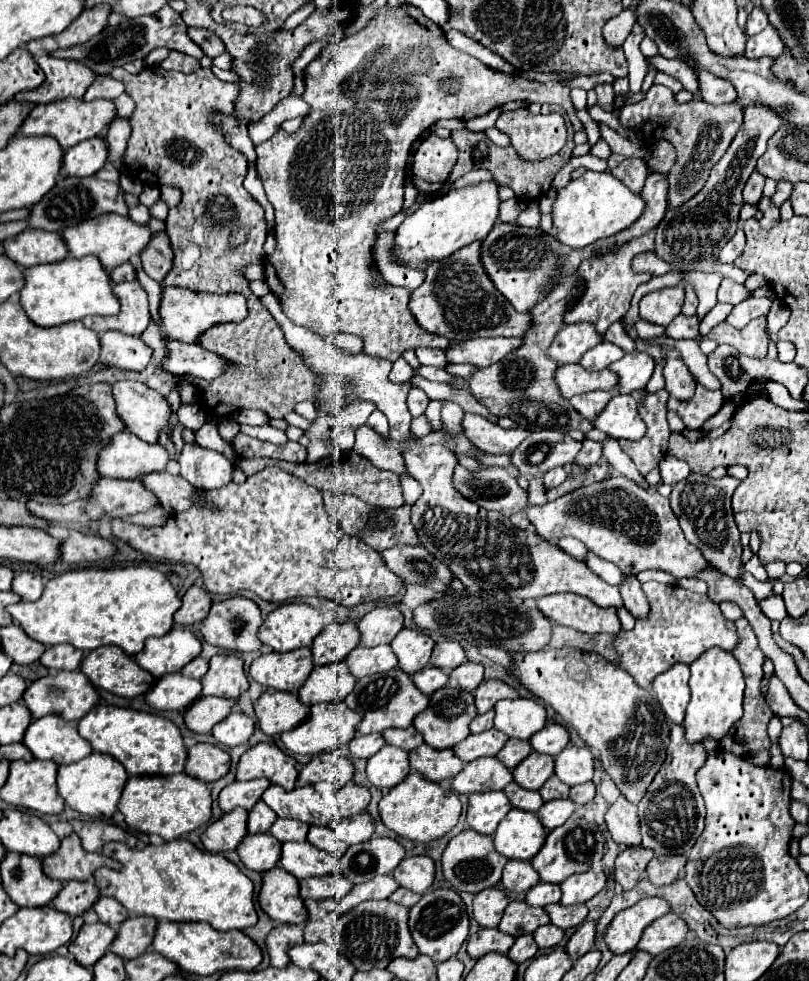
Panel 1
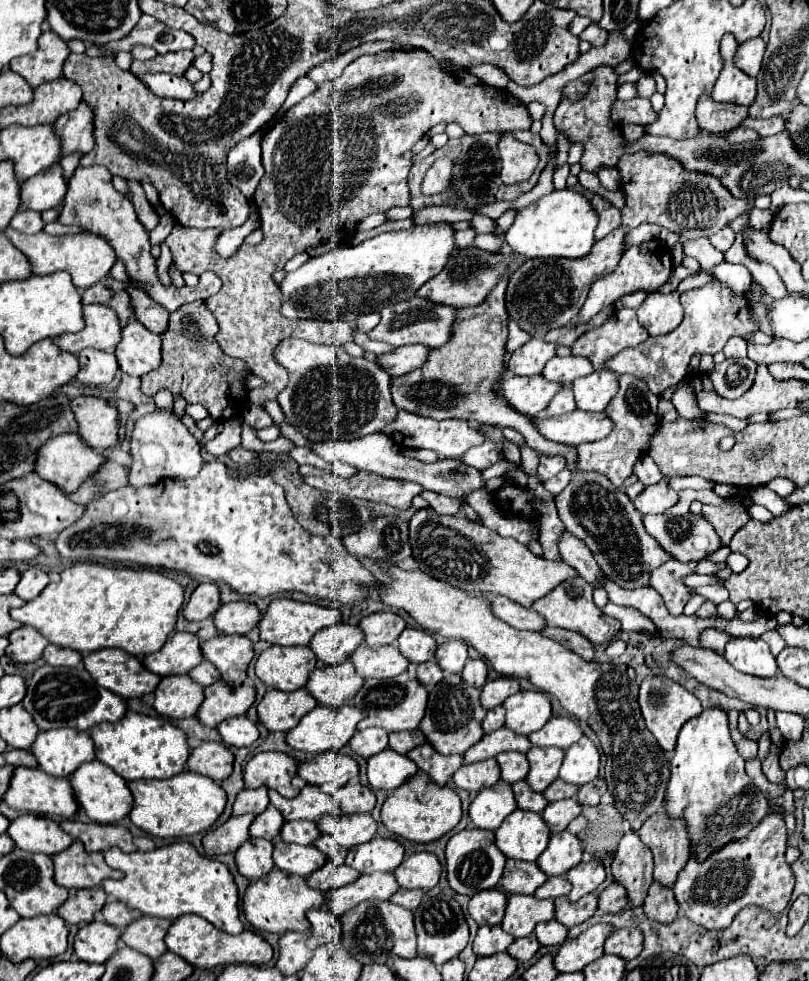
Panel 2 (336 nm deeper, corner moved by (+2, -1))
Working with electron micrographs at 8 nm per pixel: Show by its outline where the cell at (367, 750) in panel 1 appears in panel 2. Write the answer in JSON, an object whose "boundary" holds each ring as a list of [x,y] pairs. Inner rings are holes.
{"boundary":[[[370,727],[370,729],[364,729],[364,731],[356,731],[352,741],[350,741],[350,747],[356,755],[368,759],[374,753],[380,753],[382,749],[388,747],[388,731],[384,731],[380,727]]]}

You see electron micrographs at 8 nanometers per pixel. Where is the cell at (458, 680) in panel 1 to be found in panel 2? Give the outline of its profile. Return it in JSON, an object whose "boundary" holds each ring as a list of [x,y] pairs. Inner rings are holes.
{"boundary":[[[468,659],[462,669],[462,679],[472,687],[482,687],[486,683],[488,667],[482,659]]]}

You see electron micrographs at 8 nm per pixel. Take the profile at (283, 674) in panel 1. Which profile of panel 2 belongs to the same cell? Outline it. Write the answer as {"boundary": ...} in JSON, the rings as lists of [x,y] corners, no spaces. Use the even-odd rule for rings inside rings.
{"boundary":[[[270,645],[266,651],[260,653],[260,657],[256,661],[256,677],[266,687],[280,689],[280,691],[296,691],[296,689],[302,689],[306,685],[308,675],[316,667],[316,663],[318,661],[316,661],[310,647],[276,647],[276,645]]]}

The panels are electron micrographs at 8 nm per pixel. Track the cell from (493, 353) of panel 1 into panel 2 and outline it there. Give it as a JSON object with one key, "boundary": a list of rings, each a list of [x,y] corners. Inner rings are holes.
{"boundary":[[[404,345],[398,347],[394,353],[380,355],[378,363],[386,369],[390,377],[400,377],[404,373],[410,373],[414,369],[420,369],[430,355],[430,347],[426,345]]]}

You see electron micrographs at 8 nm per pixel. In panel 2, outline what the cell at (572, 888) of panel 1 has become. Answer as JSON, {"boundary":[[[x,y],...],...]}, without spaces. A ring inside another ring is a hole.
{"boundary":[[[592,859],[590,863],[580,863],[566,875],[566,879],[572,883],[572,891],[568,899],[576,903],[580,897],[592,893],[606,879],[604,865],[600,859]]]}

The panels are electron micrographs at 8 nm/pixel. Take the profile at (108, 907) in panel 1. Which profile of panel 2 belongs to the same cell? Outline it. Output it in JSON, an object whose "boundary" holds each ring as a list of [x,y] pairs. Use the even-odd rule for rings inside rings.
{"boundary":[[[112,901],[112,903],[106,903],[102,907],[102,915],[104,919],[114,925],[114,927],[126,927],[132,919],[134,919],[134,913],[128,905],[120,903],[120,901]]]}

